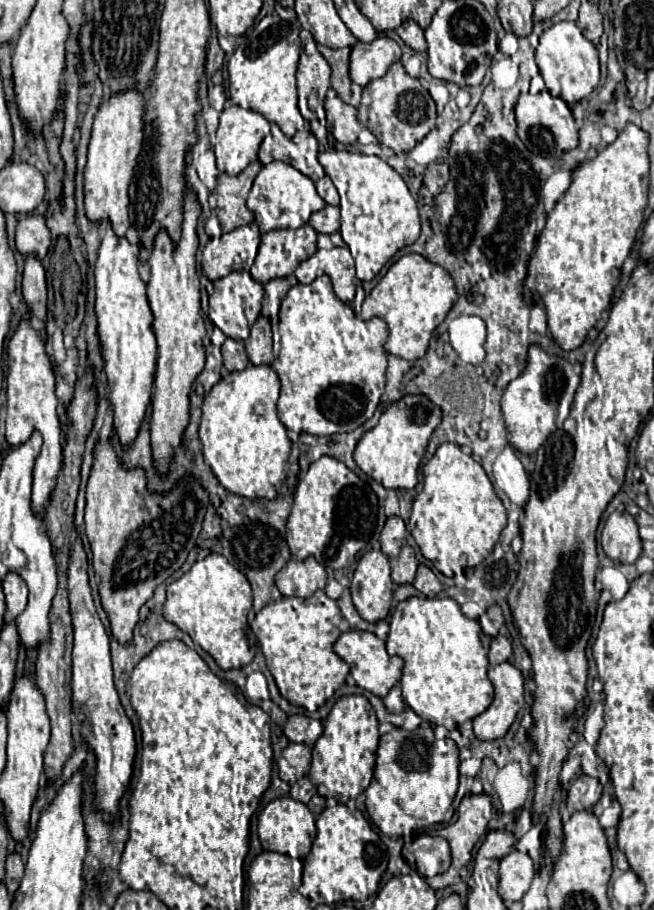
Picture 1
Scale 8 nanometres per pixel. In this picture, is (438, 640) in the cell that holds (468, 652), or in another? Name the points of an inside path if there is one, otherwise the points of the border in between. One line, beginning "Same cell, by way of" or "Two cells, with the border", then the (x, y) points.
Same cell, by way of (451, 643), (442, 632)

